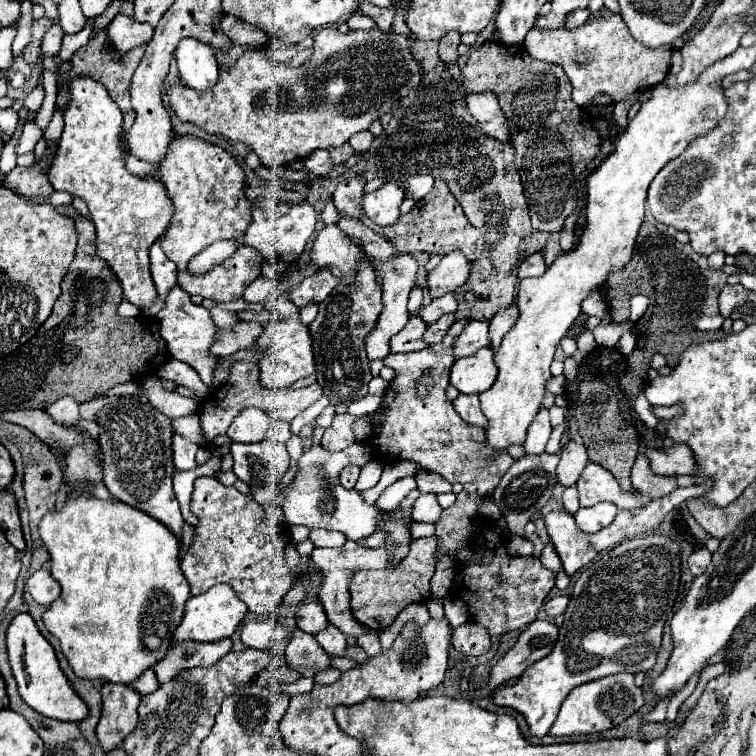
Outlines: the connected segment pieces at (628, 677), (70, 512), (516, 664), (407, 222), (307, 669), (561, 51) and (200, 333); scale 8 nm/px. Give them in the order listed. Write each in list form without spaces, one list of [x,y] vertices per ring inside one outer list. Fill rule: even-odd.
[[[613,674],[613,676],[605,676],[601,680],[591,680],[587,684],[573,688],[567,694],[549,734],[569,736],[569,734],[603,732],[603,730],[609,730],[609,728],[621,724],[625,718],[635,714],[641,706],[643,706],[643,692],[633,682],[633,674]]]
[[[71,492],[63,504],[63,508],[55,508],[51,512],[47,512],[41,522],[39,522],[39,536],[45,542],[49,556],[51,556],[51,576],[61,584],[61,596],[47,608],[47,612],[43,614],[43,622],[47,626],[47,630],[59,638],[63,654],[67,656],[73,672],[81,678],[99,678],[105,682],[119,682],[119,684],[131,684],[141,672],[145,672],[147,668],[153,668],[167,652],[171,640],[173,640],[173,632],[181,622],[183,616],[183,608],[185,602],[189,600],[189,584],[185,580],[185,576],[181,574],[181,542],[179,538],[167,528],[161,526],[161,522],[157,522],[155,518],[149,518],[149,514],[141,512],[141,510],[133,510],[133,506],[123,506],[123,502],[109,502],[109,500],[99,500],[95,496],[89,496],[85,492]]]
[[[549,620],[531,622],[517,638],[515,646],[491,668],[491,688],[519,678],[533,662],[551,654],[557,642],[557,626]]]
[[[435,178],[433,190],[413,206],[413,210],[405,216],[401,216],[395,224],[383,228],[383,236],[389,238],[395,256],[399,254],[415,254],[415,252],[427,252],[427,254],[449,254],[453,250],[461,250],[467,260],[477,260],[483,252],[483,234],[469,224],[465,218],[461,204],[453,198],[449,192],[445,180]]]
[[[299,628],[295,632],[291,632],[291,636],[289,636],[285,660],[301,676],[309,676],[309,678],[315,672],[329,668],[329,656],[325,654],[325,650],[321,650],[319,642],[311,634],[307,634]]]
[[[619,14],[609,18],[593,18],[591,22],[581,24],[579,28],[555,28],[555,30],[537,30],[531,28],[525,36],[525,48],[531,58],[559,64],[573,84],[573,100],[585,108],[593,104],[593,98],[599,92],[605,92],[613,102],[621,102],[627,96],[649,90],[655,84],[663,82],[669,74],[671,46],[649,48],[637,42]]]
[[[175,286],[169,292],[165,306],[157,312],[155,318],[159,320],[159,334],[161,334],[161,338],[165,338],[167,346],[169,346],[169,354],[181,362],[187,362],[191,368],[195,368],[197,374],[201,376],[201,380],[205,382],[205,386],[213,388],[215,384],[213,384],[211,372],[215,370],[215,356],[211,356],[207,352],[207,348],[213,342],[215,324],[209,316],[209,310],[203,306],[195,306],[189,300],[189,294],[185,294],[185,290],[181,290],[179,286]]]

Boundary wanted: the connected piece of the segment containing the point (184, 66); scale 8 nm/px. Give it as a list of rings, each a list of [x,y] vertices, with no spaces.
[[[183,38],[181,44],[177,44],[175,60],[179,66],[179,76],[187,86],[205,90],[217,82],[219,64],[207,44],[193,38]]]

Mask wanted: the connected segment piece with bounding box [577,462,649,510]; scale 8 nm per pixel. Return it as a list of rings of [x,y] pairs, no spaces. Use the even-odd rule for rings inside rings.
[[[589,462],[585,466],[585,470],[577,482],[577,490],[579,490],[581,508],[589,508],[599,502],[613,502],[617,508],[631,510],[631,508],[649,504],[649,498],[645,494],[639,494],[635,490],[633,490],[633,494],[621,492],[613,474],[593,462]]]

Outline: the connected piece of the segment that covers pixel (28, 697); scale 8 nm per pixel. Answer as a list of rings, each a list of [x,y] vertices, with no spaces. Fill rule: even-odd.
[[[19,614],[13,618],[7,630],[7,652],[13,676],[19,686],[19,694],[33,710],[61,722],[83,722],[89,716],[89,706],[83,702],[83,698],[79,698],[79,694],[69,684],[67,676],[59,666],[53,646],[47,638],[43,638],[35,620],[29,614]]]

